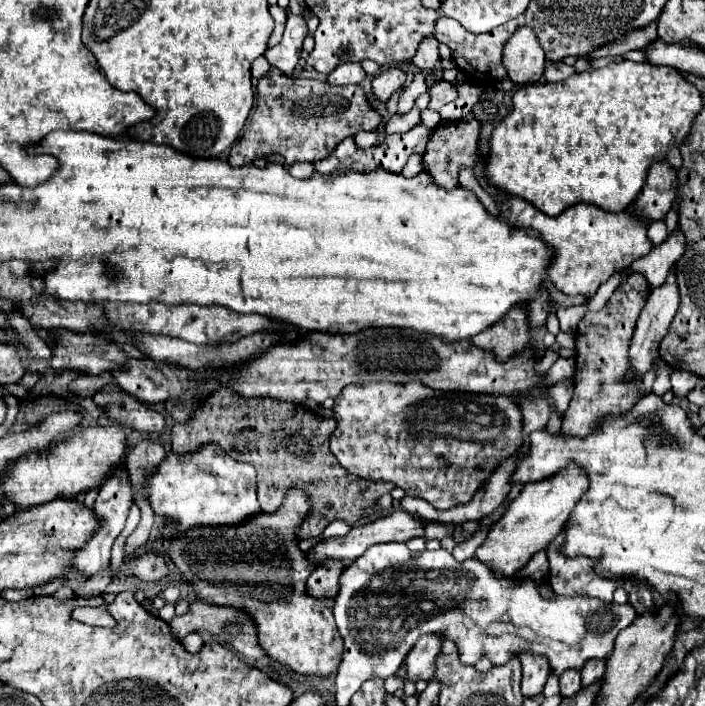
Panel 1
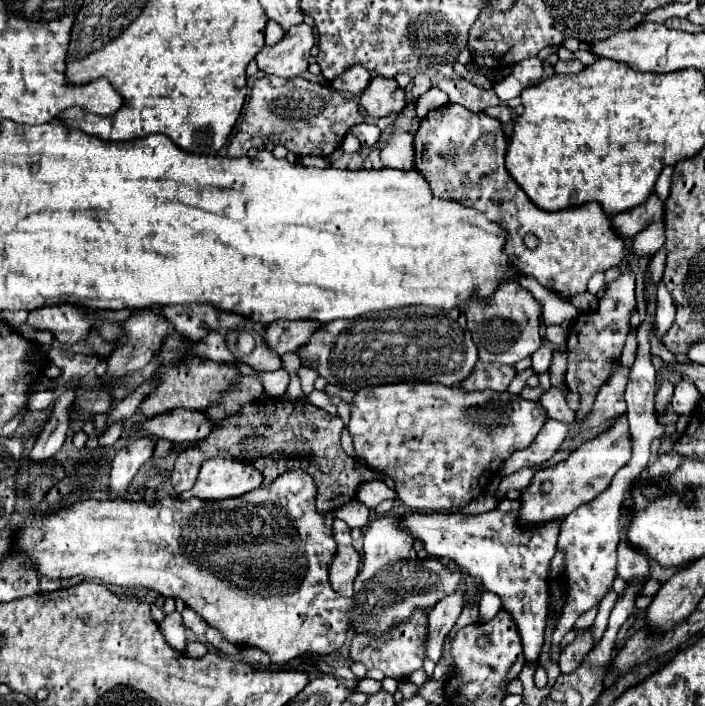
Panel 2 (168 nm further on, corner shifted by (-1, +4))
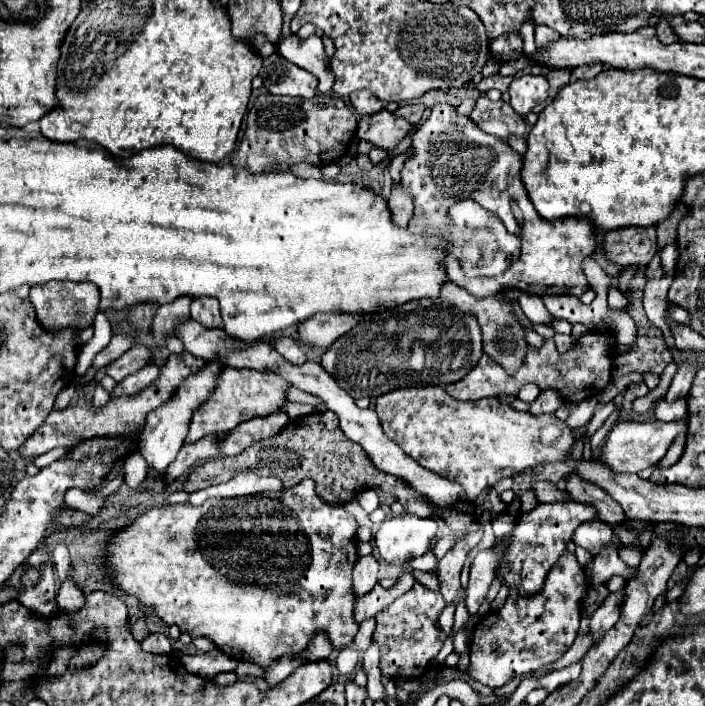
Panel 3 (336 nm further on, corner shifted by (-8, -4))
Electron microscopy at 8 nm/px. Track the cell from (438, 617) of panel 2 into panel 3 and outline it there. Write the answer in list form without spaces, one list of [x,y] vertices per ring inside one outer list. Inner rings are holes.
[[[480,551],[470,567],[470,583],[466,589],[466,609],[470,615],[476,615],[480,603],[484,601],[490,583],[494,581],[492,571],[496,571],[496,559],[500,551]]]

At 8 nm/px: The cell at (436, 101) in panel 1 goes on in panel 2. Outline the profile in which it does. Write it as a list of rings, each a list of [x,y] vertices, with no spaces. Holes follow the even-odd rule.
[[[461,77],[459,79],[441,79],[437,83],[437,87],[449,95],[451,103],[459,103],[473,113],[483,113],[487,107],[501,103],[493,89],[483,91]]]

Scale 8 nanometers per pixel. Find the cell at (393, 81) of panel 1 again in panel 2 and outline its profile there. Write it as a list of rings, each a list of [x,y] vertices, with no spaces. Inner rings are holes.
[[[373,77],[369,87],[361,93],[359,103],[369,117],[379,119],[391,113],[401,113],[405,107],[405,93],[393,79]]]

